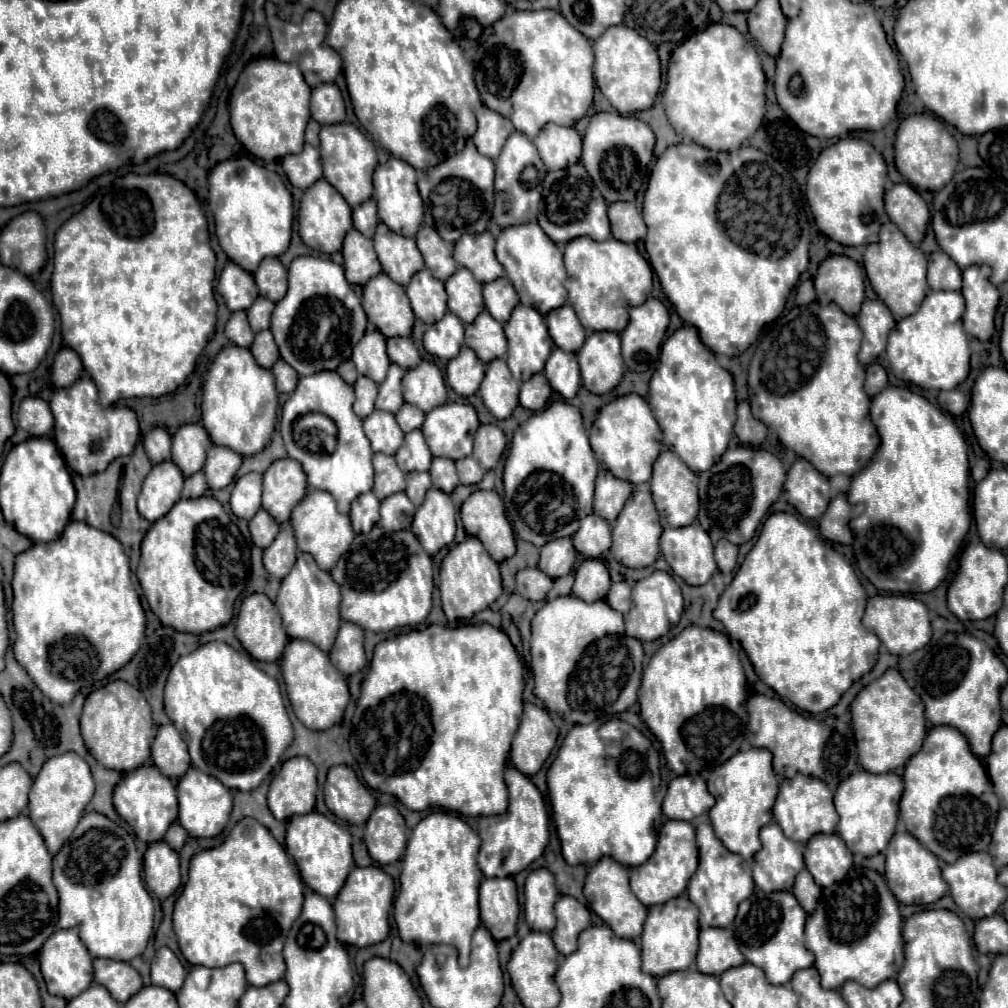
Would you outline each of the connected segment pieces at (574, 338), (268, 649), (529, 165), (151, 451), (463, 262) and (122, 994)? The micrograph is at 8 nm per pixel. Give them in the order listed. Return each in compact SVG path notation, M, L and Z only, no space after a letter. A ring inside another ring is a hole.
M570 304L552 310L546 316L546 322L548 322L548 332L558 348L576 352L584 344L586 330L580 326L580 320L576 318L576 312L572 310Z
M250 594L242 600L236 618L236 638L260 662L276 662L282 656L288 636L278 610L266 594Z
M512 132L508 136L508 142L504 144L500 156L496 158L496 180L494 180L494 212L492 222L500 228L520 226L536 218L536 208L540 202L540 174L546 176L546 168L536 152L536 146L532 140L528 140L520 132ZM534 170L534 172L532 172Z
M152 428L144 436L144 448L148 458L158 464L170 458L170 448L172 448L172 436L164 428Z
M488 230L464 234L464 238L454 244L454 258L460 266L472 270L480 282L492 282L504 274L504 268L494 256L494 236Z
M110 958L94 960L94 982L104 986L118 1002L126 1002L142 986L140 974L128 962Z

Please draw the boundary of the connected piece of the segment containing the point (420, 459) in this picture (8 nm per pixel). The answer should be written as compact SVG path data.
M412 430L404 436L404 444L396 452L396 462L402 472L414 472L414 470L428 470L432 462L432 454L428 450L428 444L424 442L424 436L420 430Z

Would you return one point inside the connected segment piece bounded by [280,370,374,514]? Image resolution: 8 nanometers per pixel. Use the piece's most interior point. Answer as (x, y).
(346, 473)

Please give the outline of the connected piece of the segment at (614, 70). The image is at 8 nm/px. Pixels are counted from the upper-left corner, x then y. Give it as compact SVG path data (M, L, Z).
M624 24L610 26L594 42L594 78L600 92L620 114L646 110L654 104L662 82L656 48L644 36Z

